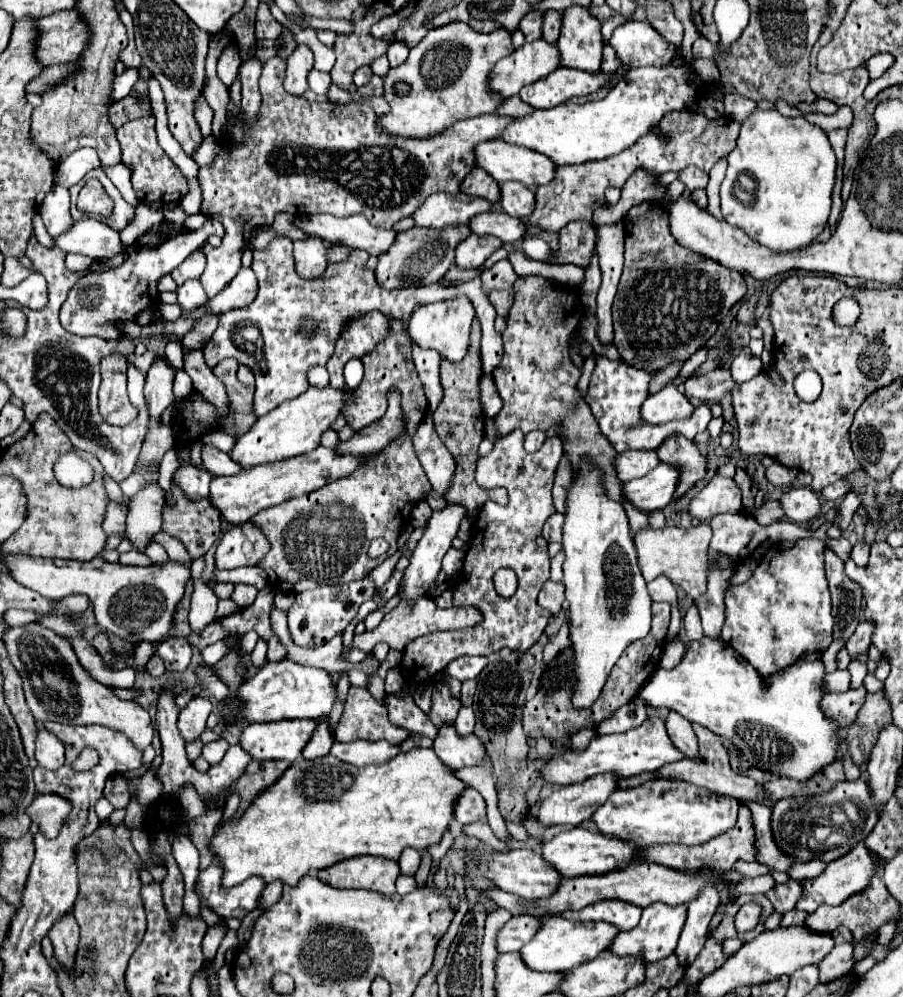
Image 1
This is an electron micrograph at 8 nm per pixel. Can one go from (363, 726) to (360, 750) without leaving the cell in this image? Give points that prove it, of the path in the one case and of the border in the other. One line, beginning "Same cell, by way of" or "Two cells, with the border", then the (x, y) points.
Two cells, with the border (336, 740), (345, 743), (361, 739), (369, 741), (385, 740), (391, 743), (391, 745), (399, 746)

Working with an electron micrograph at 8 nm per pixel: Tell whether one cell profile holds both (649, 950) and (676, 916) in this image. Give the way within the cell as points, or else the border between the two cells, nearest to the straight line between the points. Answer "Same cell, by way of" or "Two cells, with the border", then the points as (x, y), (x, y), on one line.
Same cell, by way of (659, 939)

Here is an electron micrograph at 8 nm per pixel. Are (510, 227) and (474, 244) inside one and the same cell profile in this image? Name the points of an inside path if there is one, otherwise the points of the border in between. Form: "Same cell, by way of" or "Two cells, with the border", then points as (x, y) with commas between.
Two cells, with the border (472, 232), (482, 236), (493, 235), (493, 237), (500, 239), (504, 244)

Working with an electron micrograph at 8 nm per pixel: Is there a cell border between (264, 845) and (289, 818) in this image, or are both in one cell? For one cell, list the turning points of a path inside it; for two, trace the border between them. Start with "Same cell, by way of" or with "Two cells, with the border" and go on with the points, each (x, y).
Same cell, by way of (269, 826)

